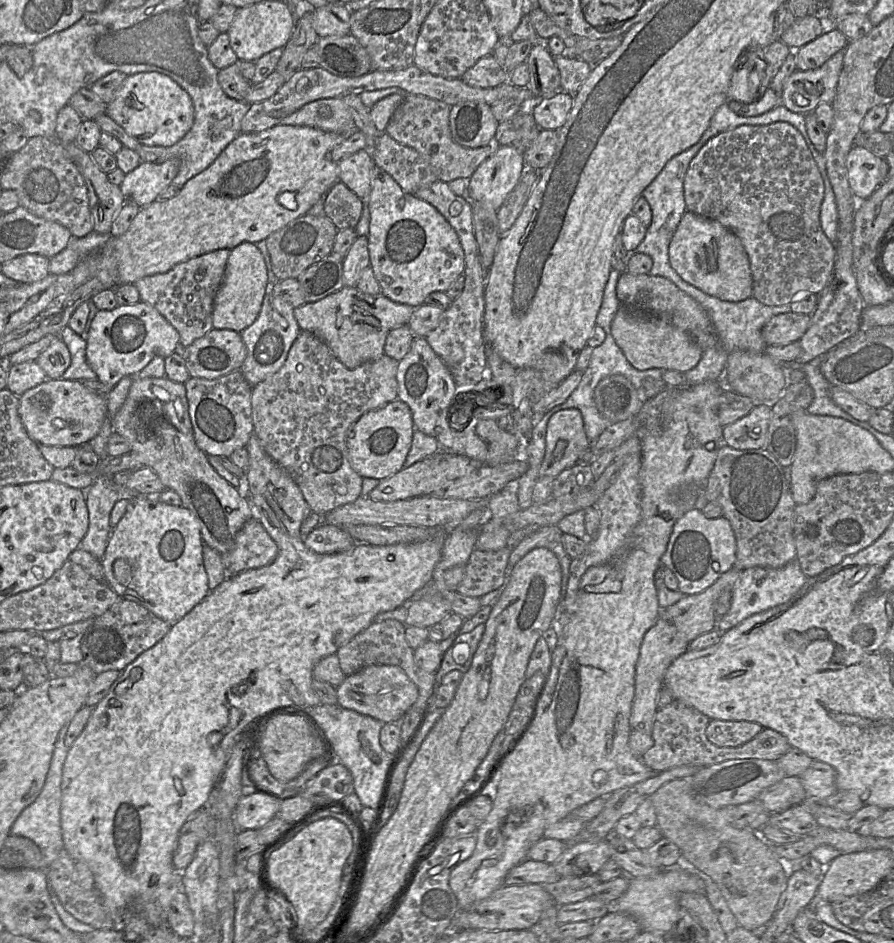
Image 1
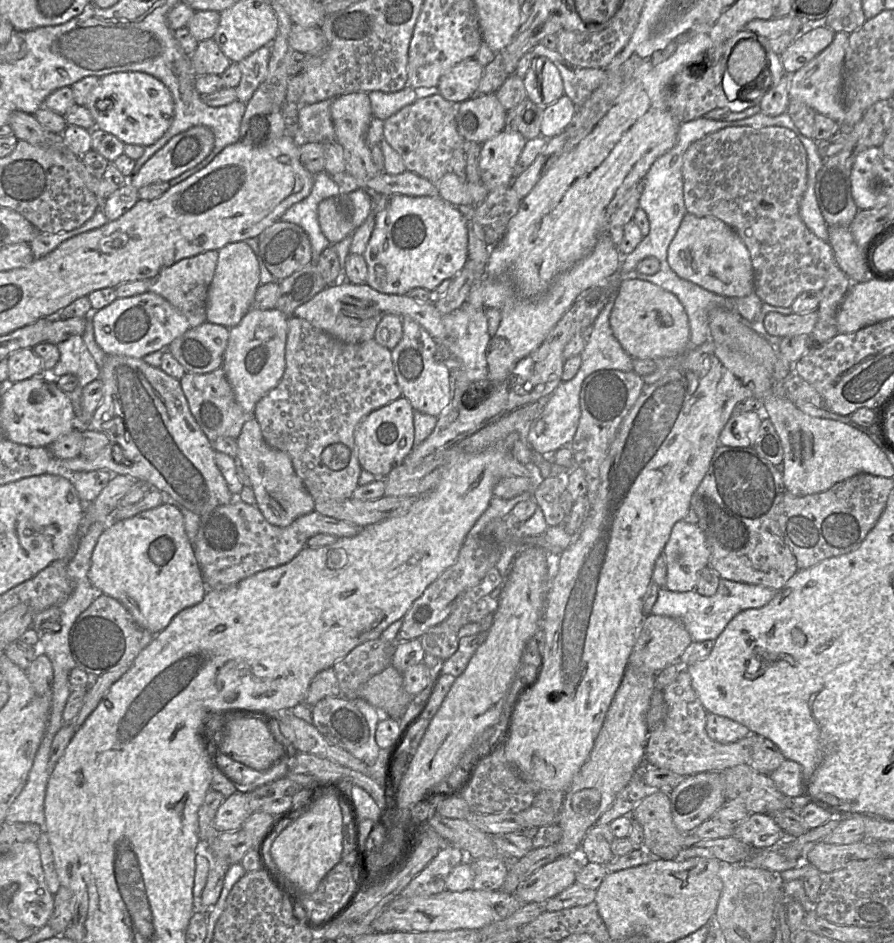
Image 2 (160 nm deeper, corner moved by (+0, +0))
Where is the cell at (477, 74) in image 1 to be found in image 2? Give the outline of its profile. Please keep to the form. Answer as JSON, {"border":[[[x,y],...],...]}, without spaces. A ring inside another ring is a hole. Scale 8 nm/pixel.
{"border":[[[474,58],[465,59],[449,69],[439,80],[437,92],[446,100],[460,104],[477,94],[483,66]]]}

